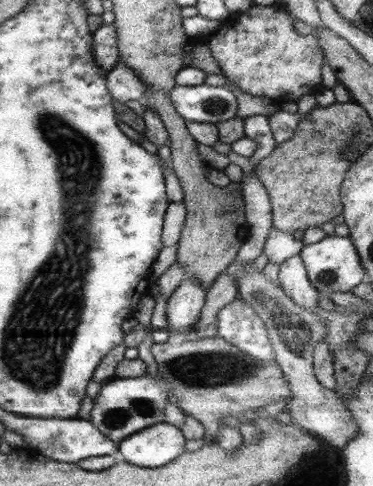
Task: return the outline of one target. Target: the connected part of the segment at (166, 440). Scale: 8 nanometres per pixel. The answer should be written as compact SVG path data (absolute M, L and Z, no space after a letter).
M159 422L120 440L116 455L138 467L164 467L185 451L185 441L181 429Z

